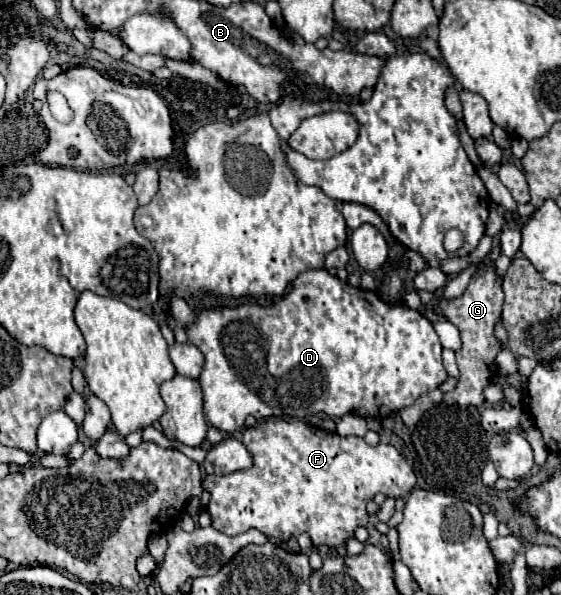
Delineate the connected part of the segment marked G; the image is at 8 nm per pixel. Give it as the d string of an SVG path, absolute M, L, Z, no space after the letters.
M483 262L481 268L473 274L467 290L459 298L439 298L433 304L433 310L441 316L445 316L451 324L455 324L461 332L461 348L455 352L457 366L459 366L459 380L457 386L451 392L445 392L443 400L447 404L459 404L459 406L483 406L483 390L495 380L497 376L497 364L495 356L501 352L501 342L495 336L495 324L501 322L501 306L503 306L503 288L501 278L495 272L493 262Z

